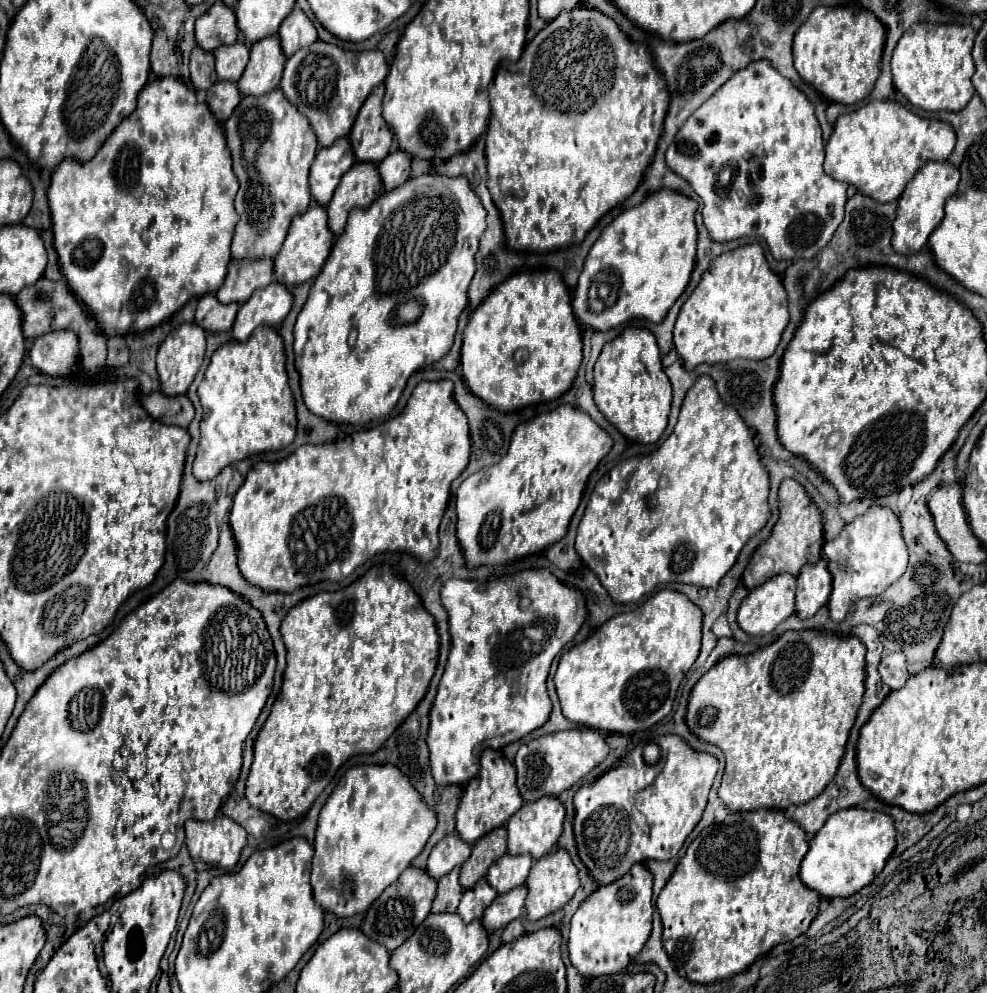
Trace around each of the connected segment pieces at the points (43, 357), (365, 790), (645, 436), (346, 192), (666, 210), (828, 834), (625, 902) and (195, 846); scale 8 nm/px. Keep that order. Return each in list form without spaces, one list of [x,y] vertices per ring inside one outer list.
[[[53,331],[37,337],[29,349],[29,359],[45,375],[69,375],[79,361],[77,337],[67,331]]]
[[[357,765],[347,769],[319,815],[317,837],[313,843],[315,857],[311,869],[311,887],[315,901],[323,909],[333,911],[339,917],[365,913],[381,895],[381,891],[395,883],[397,877],[421,853],[435,827],[437,813],[425,803],[425,799],[421,799],[421,793],[409,783],[409,779],[405,779],[405,775],[401,775],[401,771],[397,771],[397,767]]]
[[[627,327],[613,341],[603,345],[595,363],[595,403],[627,439],[639,443],[655,443],[667,427],[671,411],[671,381],[667,379],[657,347],[657,339],[649,329]]]
[[[357,161],[353,169],[345,173],[345,179],[341,179],[331,203],[327,205],[331,231],[339,235],[345,229],[349,211],[369,207],[369,203],[373,203],[373,199],[381,195],[381,191],[383,181],[375,163]]]
[[[669,189],[651,193],[641,205],[623,211],[591,247],[573,295],[579,323],[607,331],[629,319],[661,323],[669,307],[685,291],[695,267],[697,203]]]
[[[867,809],[837,811],[813,837],[799,875],[807,887],[819,891],[823,897],[849,897],[869,885],[881,873],[893,849],[895,827],[889,815]]]
[[[637,863],[621,879],[597,887],[575,911],[569,933],[569,957],[585,977],[619,973],[643,949],[653,921],[653,875]]]
[[[219,813],[215,819],[211,821],[197,821],[197,819],[187,819],[185,821],[185,843],[189,849],[189,855],[197,867],[197,871],[209,869],[209,865],[217,865],[223,869],[233,869],[239,861],[241,849],[247,845],[247,831],[235,823],[233,819],[225,817],[223,813]]]

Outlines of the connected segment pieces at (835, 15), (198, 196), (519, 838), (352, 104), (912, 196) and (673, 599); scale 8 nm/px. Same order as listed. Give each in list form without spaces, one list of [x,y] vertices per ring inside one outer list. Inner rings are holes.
[[[861,5],[817,7],[795,33],[795,69],[829,101],[851,105],[871,93],[881,73],[883,45],[885,27],[869,9]]]
[[[161,77],[147,83],[139,95],[137,109],[133,111],[133,115],[129,115],[129,119],[123,119],[119,123],[119,127],[113,131],[113,135],[109,135],[101,151],[97,151],[97,155],[91,161],[79,163],[77,159],[65,159],[65,163],[61,163],[53,171],[49,185],[49,207],[51,207],[59,265],[61,271],[65,273],[69,287],[73,287],[77,299],[81,299],[89,307],[89,311],[93,311],[97,323],[101,323],[101,329],[107,335],[117,335],[117,333],[123,335],[123,333],[151,329],[161,321],[165,321],[167,317],[171,317],[175,311],[179,311],[191,297],[201,297],[221,287],[231,261],[233,231],[235,225],[239,223],[239,215],[233,207],[237,189],[239,189],[239,179],[233,171],[233,159],[231,151],[227,149],[227,139],[221,129],[221,123],[213,117],[213,113],[205,103],[197,101],[195,89],[177,77]]]
[[[553,795],[541,797],[535,803],[525,803],[507,821],[507,853],[509,855],[529,853],[533,859],[541,859],[543,855],[547,855],[555,847],[559,835],[563,833],[563,819],[565,819],[565,807]]]
[[[315,41],[309,47],[301,47],[285,63],[281,89],[287,99],[305,115],[319,139],[321,147],[329,147],[335,139],[347,137],[355,117],[373,91],[387,77],[387,63],[379,49],[371,51],[345,51],[337,45]]]
[[[927,161],[915,173],[915,177],[909,181],[909,185],[905,187],[905,191],[903,191],[901,199],[899,199],[897,219],[893,223],[895,225],[893,227],[893,249],[897,253],[909,255],[913,251],[923,249],[923,245],[927,243],[929,235],[933,233],[933,229],[943,219],[945,199],[957,193],[957,185],[959,185],[959,169],[955,165],[951,165],[949,161],[943,161],[943,163]]]
[[[661,589],[639,609],[609,619],[559,661],[553,681],[563,715],[611,733],[635,733],[659,723],[671,713],[679,683],[699,655],[701,627],[701,609],[673,589]]]

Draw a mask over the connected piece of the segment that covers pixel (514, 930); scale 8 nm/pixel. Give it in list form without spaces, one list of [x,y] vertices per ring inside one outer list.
[[[515,919],[515,921],[511,921],[511,923],[505,927],[505,931],[503,931],[503,943],[515,941],[515,939],[517,939],[517,937],[521,937],[523,933],[525,933],[525,929],[523,929],[521,921],[519,921],[519,919]]]

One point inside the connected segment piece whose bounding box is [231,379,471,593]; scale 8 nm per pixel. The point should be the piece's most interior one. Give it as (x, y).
(320, 513)

